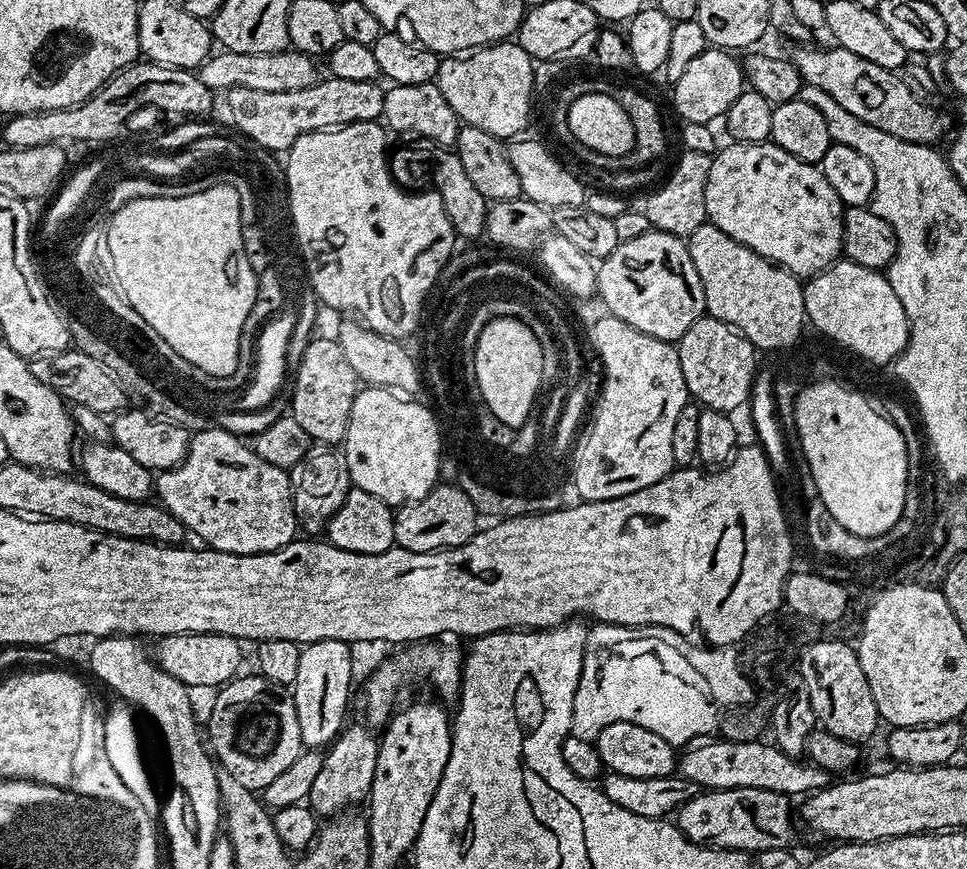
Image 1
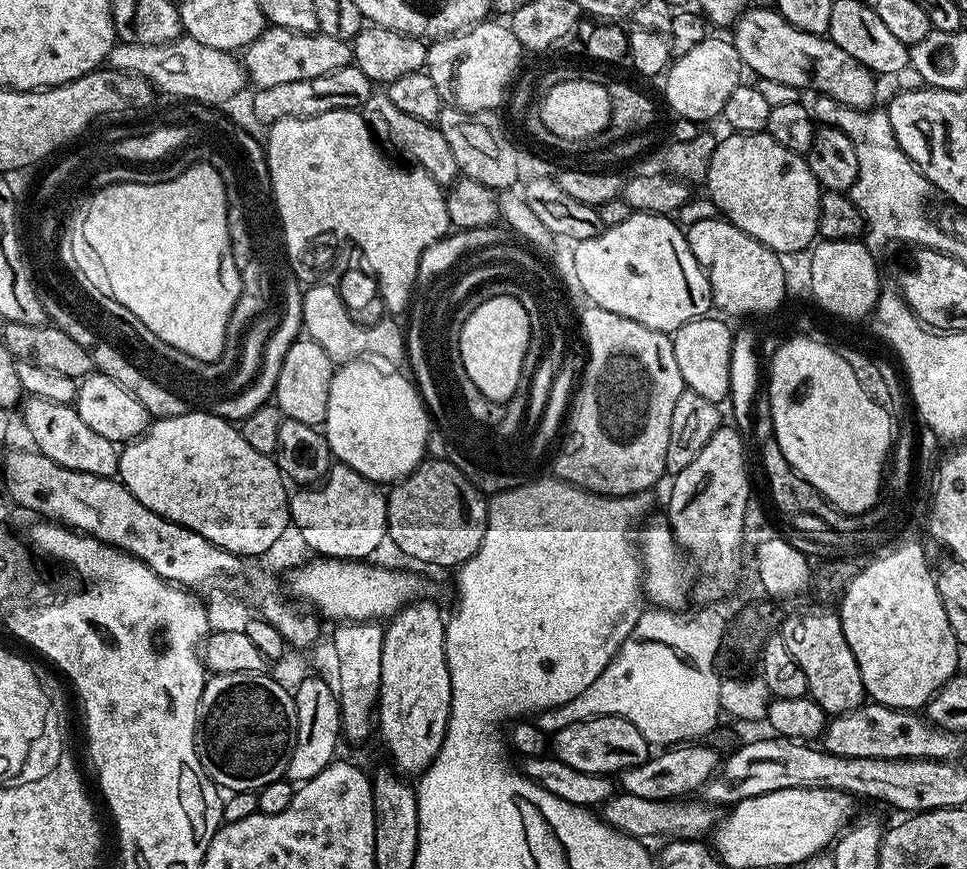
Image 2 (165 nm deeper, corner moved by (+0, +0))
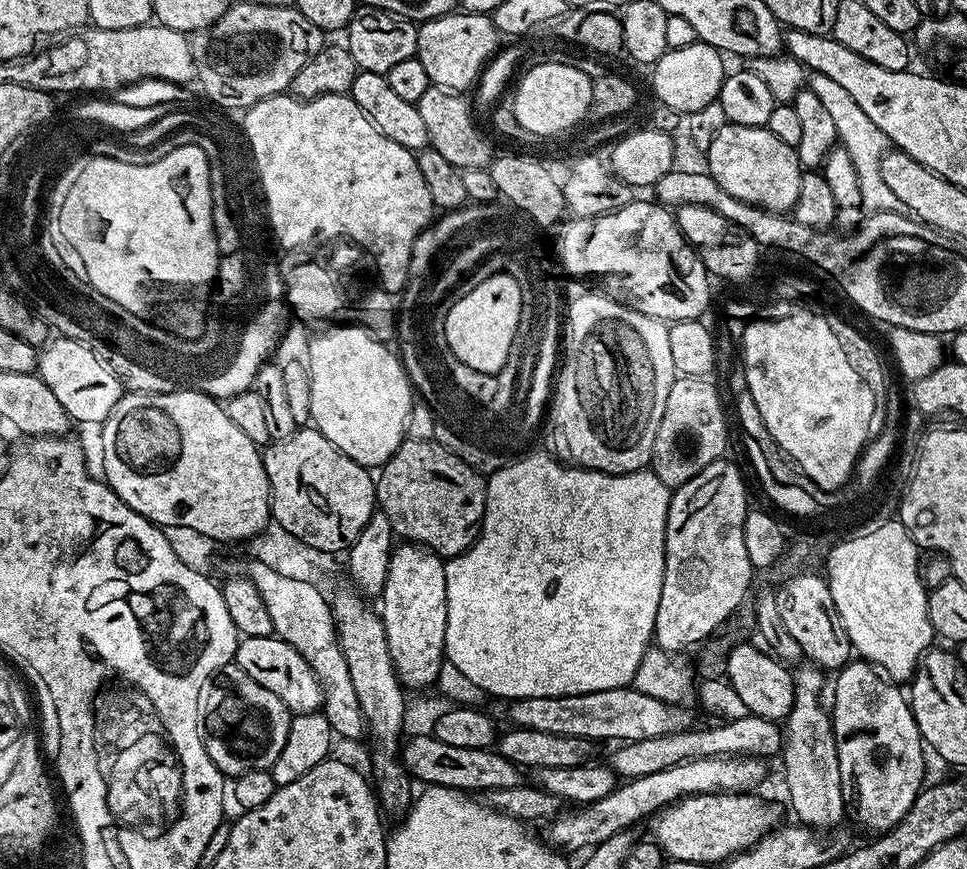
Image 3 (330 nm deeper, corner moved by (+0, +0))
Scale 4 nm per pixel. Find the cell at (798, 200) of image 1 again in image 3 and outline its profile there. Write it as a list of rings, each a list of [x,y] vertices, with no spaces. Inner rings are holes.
[[[725,124],[706,153],[706,170],[734,198],[745,206],[763,208],[765,212],[791,213],[798,202],[798,186],[802,186],[800,159],[795,148],[786,146],[765,126]]]

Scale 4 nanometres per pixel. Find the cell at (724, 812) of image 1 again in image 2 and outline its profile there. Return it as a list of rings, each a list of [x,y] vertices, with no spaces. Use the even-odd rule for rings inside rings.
[[[621,791],[612,796],[602,805],[602,819],[611,828],[617,828],[620,832],[625,832],[628,836],[635,836],[637,840],[647,841],[648,836],[664,836],[663,838],[704,838],[715,829],[718,823],[717,809],[707,802],[700,804],[688,804],[692,802],[677,802],[671,800],[651,800],[650,798],[634,798],[634,794]]]

